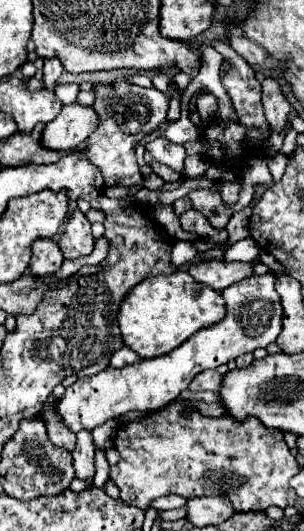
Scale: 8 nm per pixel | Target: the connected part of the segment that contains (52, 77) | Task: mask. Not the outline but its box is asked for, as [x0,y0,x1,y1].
[44,58,64,90]

